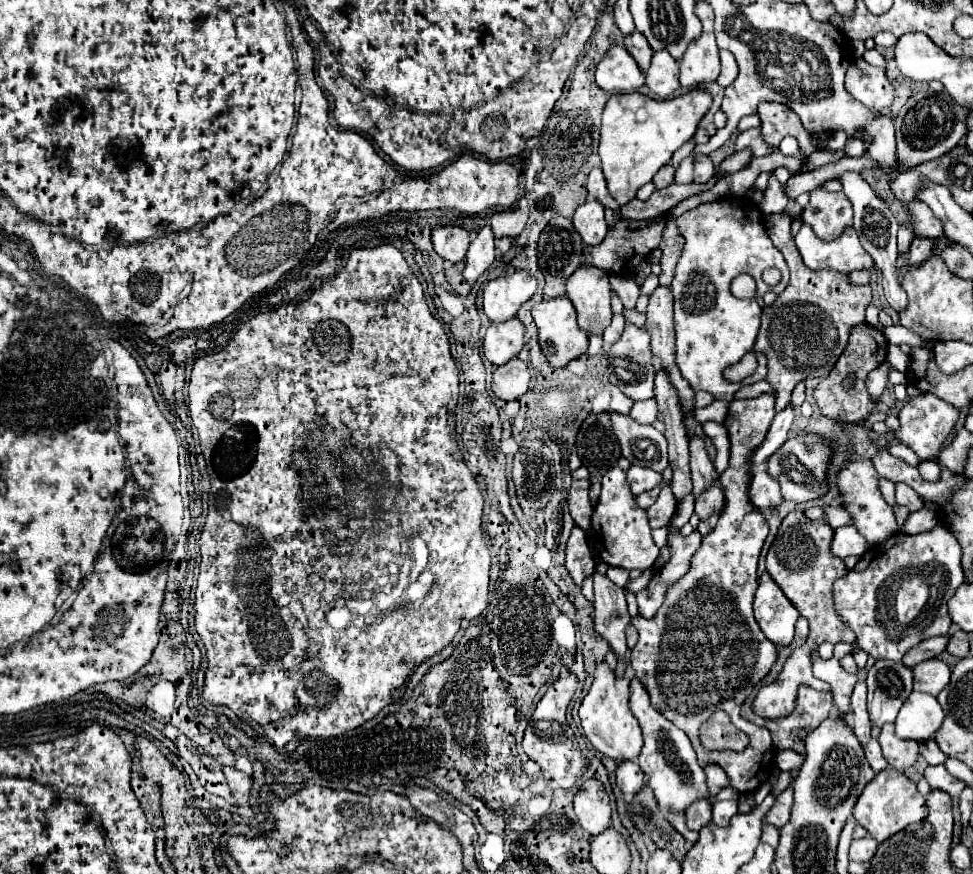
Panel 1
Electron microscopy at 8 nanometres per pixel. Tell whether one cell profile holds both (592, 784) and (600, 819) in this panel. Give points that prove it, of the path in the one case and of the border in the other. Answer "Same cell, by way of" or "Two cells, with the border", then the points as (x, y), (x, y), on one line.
Same cell, by way of (594, 802)

